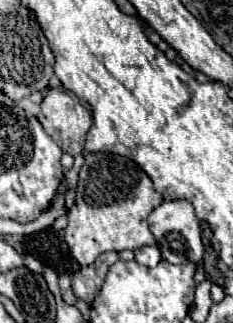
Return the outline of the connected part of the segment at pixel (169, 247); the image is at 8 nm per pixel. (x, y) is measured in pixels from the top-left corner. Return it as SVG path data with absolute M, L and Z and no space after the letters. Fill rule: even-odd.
M174 200L174 202L160 204L158 208L154 208L150 212L148 224L150 224L152 234L156 236L156 242L158 242L158 248L162 252L164 260L168 260L170 264L184 264L184 262L192 262L196 266L202 264L204 246L202 246L202 240L200 240L200 224L198 224L194 208L188 200ZM168 234L178 234L180 238L166 240Z

